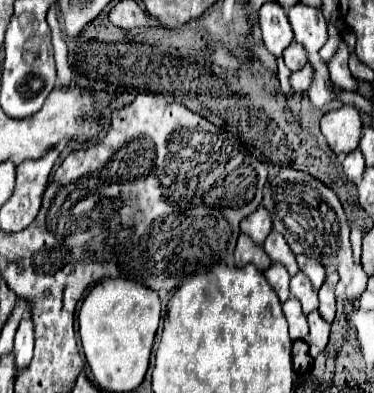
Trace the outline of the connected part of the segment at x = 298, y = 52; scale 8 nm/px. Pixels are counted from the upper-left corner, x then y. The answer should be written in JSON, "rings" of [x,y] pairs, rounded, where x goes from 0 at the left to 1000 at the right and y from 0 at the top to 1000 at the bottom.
{"rings":[[[778,109],[778,115],[762,125],[757,150],[762,150],[762,165],[767,165],[773,181],[794,181],[794,176],[805,176],[805,170],[821,160],[821,135],[816,135],[810,115]]]}

